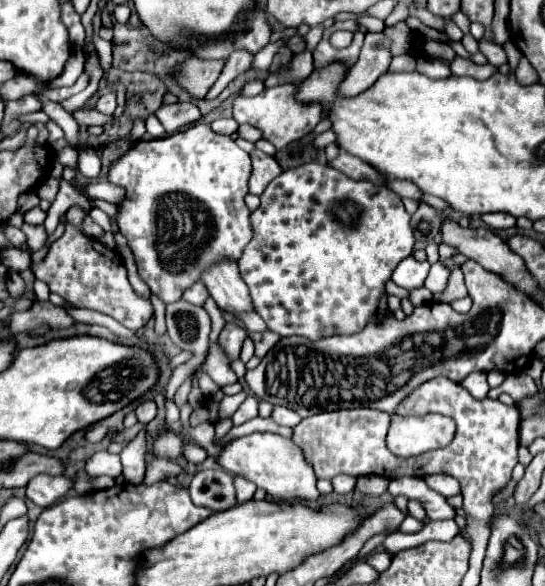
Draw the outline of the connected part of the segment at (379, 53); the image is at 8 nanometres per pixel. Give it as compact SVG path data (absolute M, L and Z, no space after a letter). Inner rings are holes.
M367 32L359 60L351 66L339 92L343 96L357 96L371 88L375 80L389 70L391 40L383 32Z

